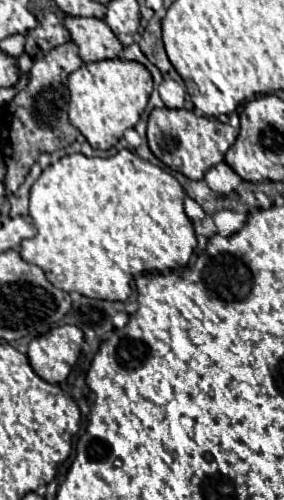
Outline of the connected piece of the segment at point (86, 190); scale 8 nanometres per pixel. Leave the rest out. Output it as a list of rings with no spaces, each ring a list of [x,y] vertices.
[[[121,149],[111,157],[65,155],[49,165],[31,187],[29,215],[37,235],[21,243],[21,257],[41,267],[47,279],[67,293],[77,291],[93,299],[125,301],[131,295],[131,279],[135,273],[143,269],[175,269],[187,265],[197,247],[197,239],[183,211],[183,199],[185,191],[173,175],[129,149]]]

